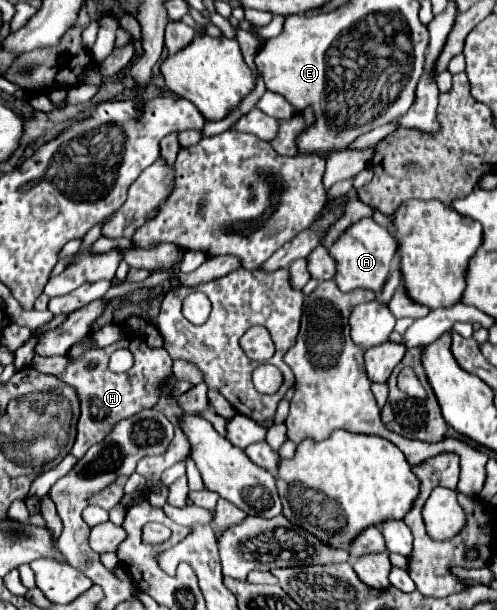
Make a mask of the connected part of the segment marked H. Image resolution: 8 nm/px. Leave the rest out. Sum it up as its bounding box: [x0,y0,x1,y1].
[33,334,173,458]

